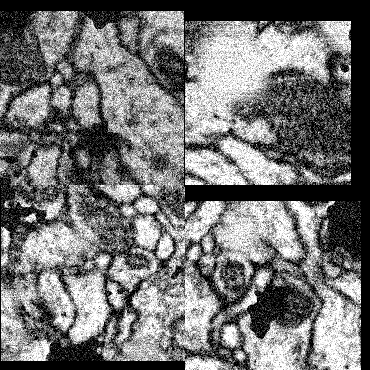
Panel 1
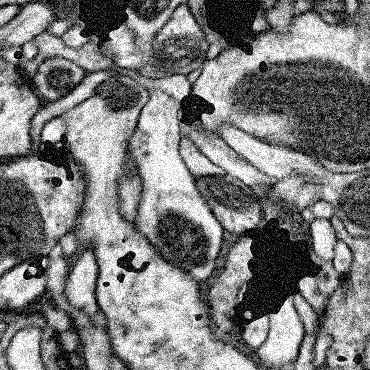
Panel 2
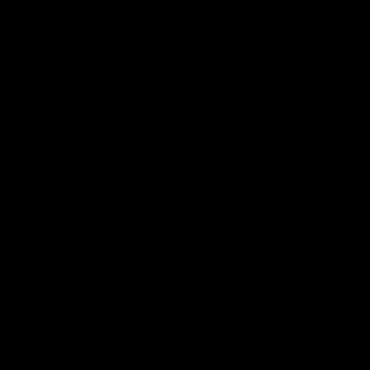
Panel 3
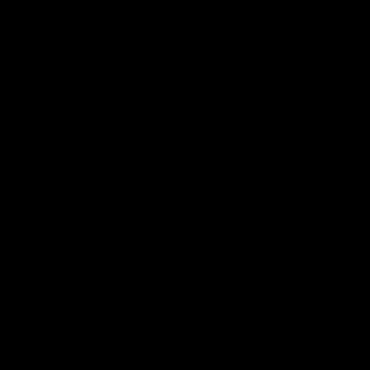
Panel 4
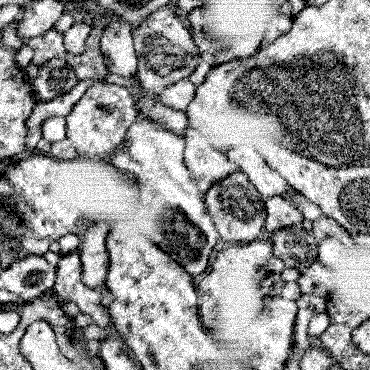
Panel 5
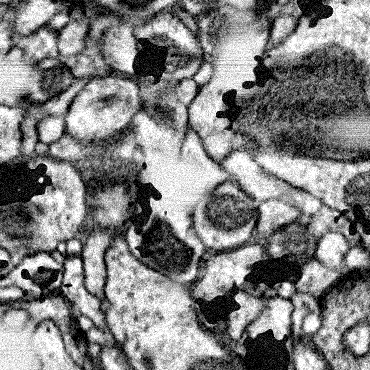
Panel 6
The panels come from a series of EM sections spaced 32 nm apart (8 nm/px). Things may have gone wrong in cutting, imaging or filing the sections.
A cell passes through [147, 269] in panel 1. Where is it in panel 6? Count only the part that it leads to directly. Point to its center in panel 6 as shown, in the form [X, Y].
[313, 280]

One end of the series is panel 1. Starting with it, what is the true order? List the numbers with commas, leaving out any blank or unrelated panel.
1, 2, 5, 6

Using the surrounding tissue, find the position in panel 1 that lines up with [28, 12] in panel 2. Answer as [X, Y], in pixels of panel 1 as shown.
[207, 205]

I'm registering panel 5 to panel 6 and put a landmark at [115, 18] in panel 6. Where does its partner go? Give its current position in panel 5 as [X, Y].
[115, 17]

